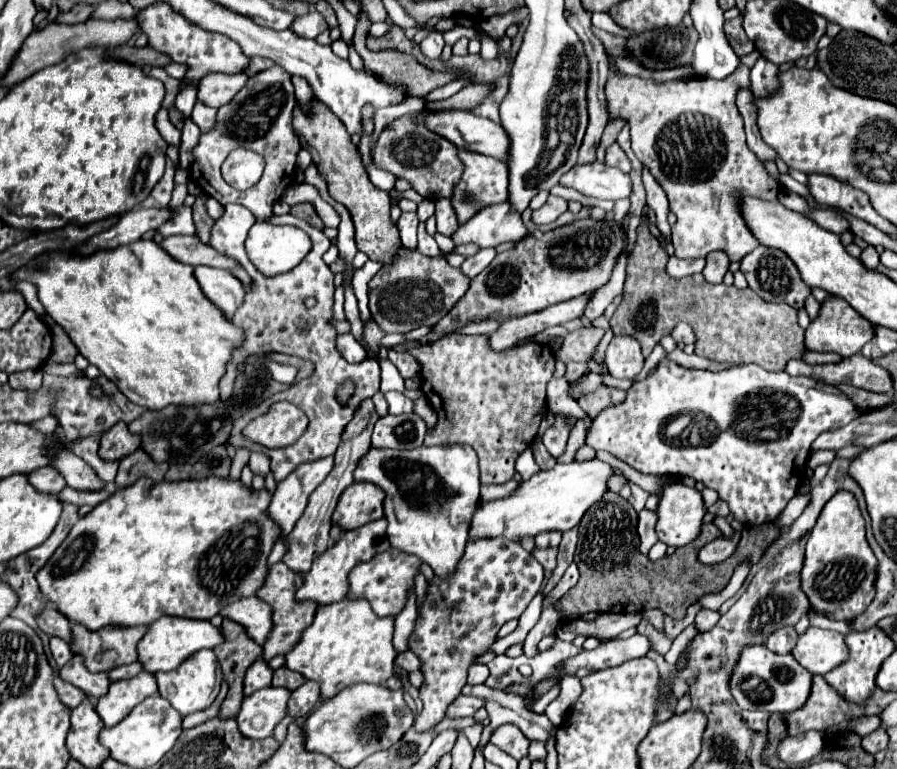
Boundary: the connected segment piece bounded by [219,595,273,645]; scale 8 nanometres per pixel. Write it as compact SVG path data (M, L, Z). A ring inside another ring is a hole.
M253 595L249 599L237 599L229 605L225 605L219 611L219 615L223 619L231 619L231 621L239 623L255 643L263 645L265 633L269 633L269 627L271 627L273 611L269 611L269 605L261 603L261 599L257 599Z

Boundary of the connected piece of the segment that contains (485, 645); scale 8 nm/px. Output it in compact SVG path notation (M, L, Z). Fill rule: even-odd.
M479 539L477 543L467 543L457 575L449 583L437 583L437 577L429 583L421 619L417 619L411 637L411 651L421 659L421 673L425 675L419 691L423 711L415 717L415 731L431 731L445 719L447 707L457 699L467 681L469 665L489 649L503 623L521 617L541 583L541 563L521 543L513 543L511 539Z

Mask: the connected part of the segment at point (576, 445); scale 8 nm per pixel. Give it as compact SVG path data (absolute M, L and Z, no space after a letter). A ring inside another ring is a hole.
M577 420L567 442L563 455L556 459L557 463L570 463L575 460L578 449L586 442L586 430L583 420Z

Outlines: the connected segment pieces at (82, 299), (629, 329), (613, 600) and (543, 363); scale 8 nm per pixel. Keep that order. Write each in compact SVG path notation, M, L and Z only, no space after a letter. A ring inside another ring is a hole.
M151 239L97 251L89 257L69 253L41 255L27 267L11 273L9 279L11 283L23 279L35 283L45 311L69 333L79 353L113 381L131 403L149 411L161 411L167 405L197 407L215 403L219 399L219 381L231 361L231 351L241 347L245 337L243 329L235 327L231 319L205 297L193 275L193 267L169 259L169 255L165 255L165 251ZM41 259L49 259L49 271L29 275L29 267L41 263Z
M643 223L637 231L637 245L635 245L635 251L627 265L627 281L625 281L623 301L617 307L615 315L609 319L609 323L611 323L611 331L615 335L631 335L633 339L637 339L645 357L655 349L655 345L661 341L661 337L671 333L673 327L679 321L683 321L693 327L693 331L697 335L695 353L705 359L729 361L729 363L737 363L737 365L755 363L755 365L761 365L763 369L775 371L775 373L785 369L787 359L791 359L791 357L801 359L801 355L805 351L803 329L797 325L797 311L793 311L793 307L789 307L787 303L767 303L751 289L737 289L735 285L723 285L723 283L721 285L705 283L705 277L701 273L689 275L683 279L673 279L665 273L667 261L669 261L669 257L667 257L665 249L659 247L659 241L651 235L647 223Z
M609 489L593 507L589 507L579 523L579 543L575 551L575 563L581 571L581 577L579 583L569 589L569 593L559 601L563 619L575 619L589 611L611 611L599 607L631 607L613 611L647 611L659 607L669 617L683 619L689 605L693 605L707 593L723 591L735 567L745 561L751 565L757 563L763 555L765 545L769 545L779 535L779 529L773 523L743 529L741 541L731 559L707 567L697 561L697 551L709 541L721 537L721 531L713 523L705 523L701 535L689 547L681 547L671 557L663 557L655 563L649 561L647 555L639 553L635 525L637 511L627 499Z
M447 335L425 347L409 347L407 353L423 365L421 389L439 417L425 445L471 445L479 455L483 485L509 481L517 455L535 439L541 411L543 417L547 413L545 387L555 369L549 345L531 343L495 353L485 347L485 335Z

